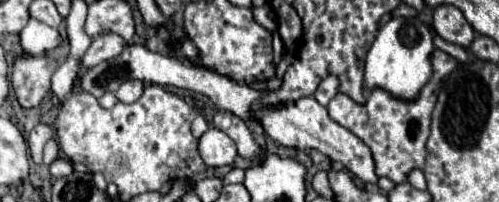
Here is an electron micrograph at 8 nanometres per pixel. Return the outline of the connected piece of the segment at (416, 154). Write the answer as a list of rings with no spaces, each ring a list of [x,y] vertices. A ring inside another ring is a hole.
[[[435,50],[431,62],[433,62],[433,76],[423,86],[419,98],[413,100],[413,102],[401,102],[401,100],[393,98],[391,94],[387,94],[385,90],[377,88],[367,96],[365,106],[355,104],[345,94],[337,94],[327,106],[329,116],[335,122],[339,122],[347,130],[351,130],[355,136],[359,136],[373,150],[377,174],[387,176],[395,184],[405,182],[407,174],[413,168],[425,166],[425,156],[427,156],[425,142],[429,138],[429,124],[431,124],[433,106],[435,106],[435,100],[437,100],[437,90],[441,90],[443,80],[457,68],[457,60],[451,58],[449,54],[445,54],[443,50]]]

